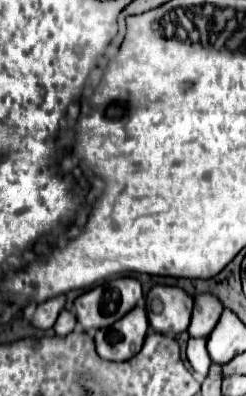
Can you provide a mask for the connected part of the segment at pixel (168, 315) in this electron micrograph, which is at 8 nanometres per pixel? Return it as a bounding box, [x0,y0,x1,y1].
[147,285,193,333]

